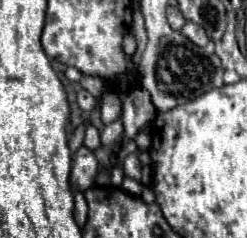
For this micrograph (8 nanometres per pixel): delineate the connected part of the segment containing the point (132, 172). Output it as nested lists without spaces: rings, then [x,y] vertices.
[[[130,154],[126,160],[124,160],[124,174],[128,176],[128,178],[132,178],[132,180],[136,180],[136,182],[140,182],[140,162],[138,162],[138,158],[134,156],[134,154]]]

